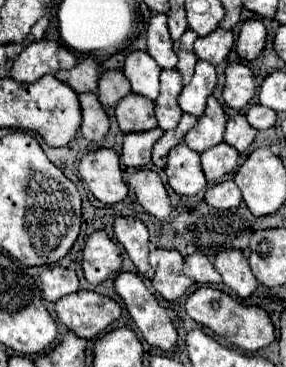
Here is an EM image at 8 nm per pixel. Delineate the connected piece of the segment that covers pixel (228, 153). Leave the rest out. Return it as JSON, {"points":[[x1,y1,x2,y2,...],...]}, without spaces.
{"points":[[220,142,218,146,206,150,202,156,202,170,208,182,220,182,224,176,232,174,238,166,238,150]]}

